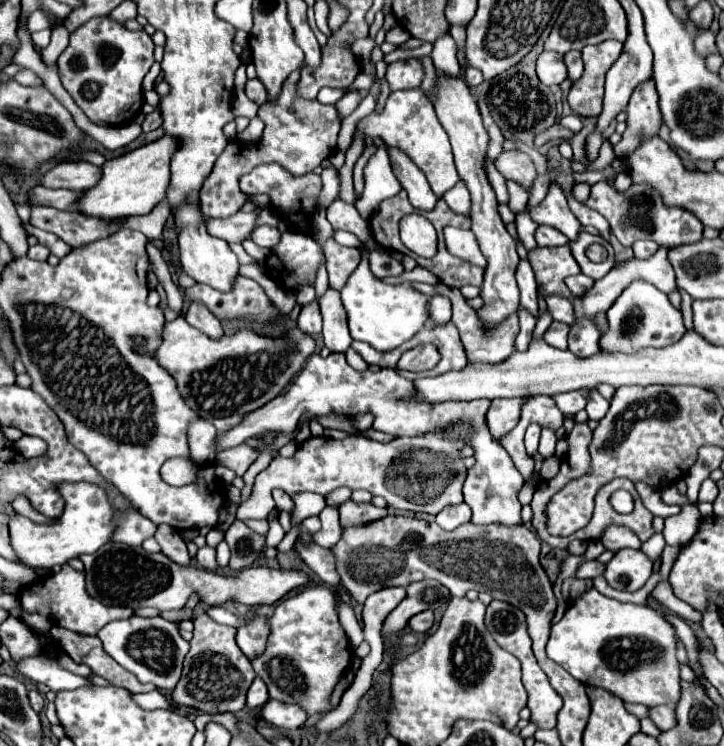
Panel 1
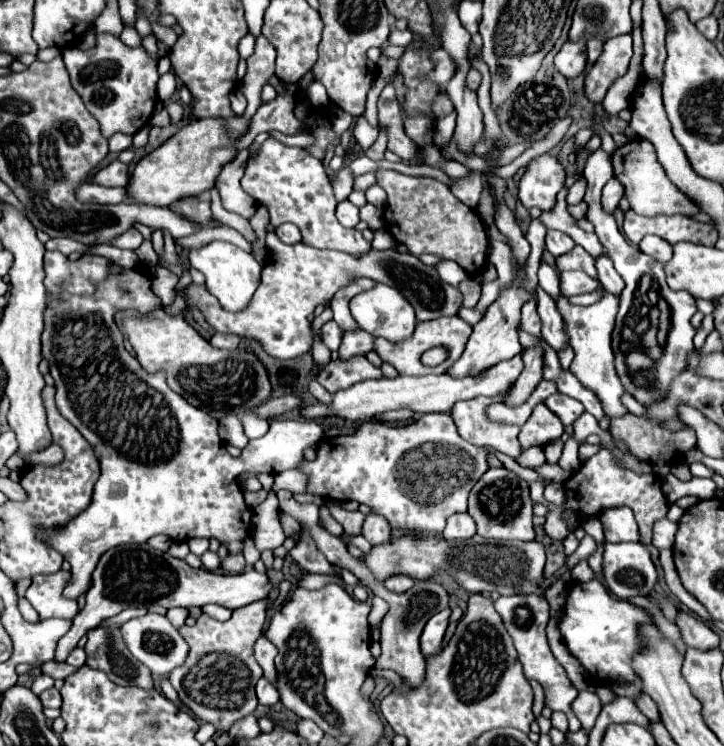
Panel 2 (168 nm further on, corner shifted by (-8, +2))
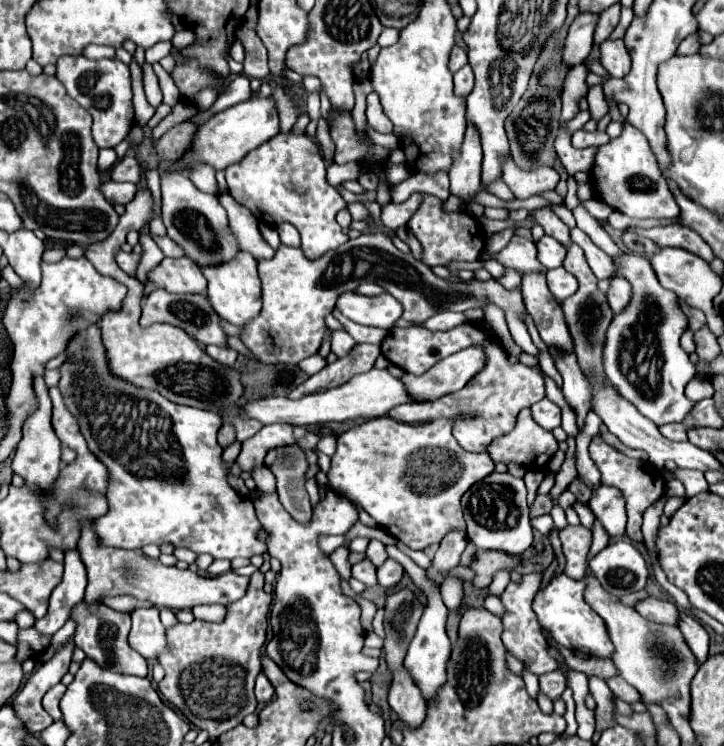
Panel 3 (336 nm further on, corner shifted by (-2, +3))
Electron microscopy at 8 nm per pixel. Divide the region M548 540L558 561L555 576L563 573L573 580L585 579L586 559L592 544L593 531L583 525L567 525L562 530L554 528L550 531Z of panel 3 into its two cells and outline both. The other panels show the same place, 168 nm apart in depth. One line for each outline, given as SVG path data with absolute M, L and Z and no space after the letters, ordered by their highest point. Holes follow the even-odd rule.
M567 525L560 531L562 552L566 558L564 573L573 580L585 579L587 554L593 540L593 531L583 525Z
M554 528L552 531L550 531L548 535L548 540L550 540L550 544L552 546L552 550L554 551L554 556L557 558L558 565L554 571L555 576L558 576L558 574L564 573L566 558L563 555L562 552L562 546L561 546L561 540L560 537L560 531L558 531L557 528Z

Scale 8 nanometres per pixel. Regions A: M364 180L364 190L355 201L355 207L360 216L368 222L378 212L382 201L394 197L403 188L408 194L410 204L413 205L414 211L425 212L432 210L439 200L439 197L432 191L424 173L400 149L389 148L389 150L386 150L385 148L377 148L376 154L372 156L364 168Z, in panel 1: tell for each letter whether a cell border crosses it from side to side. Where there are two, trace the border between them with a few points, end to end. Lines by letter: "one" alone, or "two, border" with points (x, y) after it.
A: two, border (389, 150), (388, 158), (392, 172), (403, 187)

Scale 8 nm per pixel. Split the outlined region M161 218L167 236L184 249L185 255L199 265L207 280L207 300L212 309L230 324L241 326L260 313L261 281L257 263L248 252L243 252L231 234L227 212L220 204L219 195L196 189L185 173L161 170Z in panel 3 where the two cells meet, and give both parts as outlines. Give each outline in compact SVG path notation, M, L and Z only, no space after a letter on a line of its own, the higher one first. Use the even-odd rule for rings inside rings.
M161 170L161 218L167 236L184 249L185 255L201 266L227 262L239 252L239 246L231 234L227 212L220 204L219 195L196 189L185 173Z
M239 250L227 262L201 266L200 270L207 280L205 291L207 300L219 317L240 327L260 313L261 281L257 272L257 263L250 253Z

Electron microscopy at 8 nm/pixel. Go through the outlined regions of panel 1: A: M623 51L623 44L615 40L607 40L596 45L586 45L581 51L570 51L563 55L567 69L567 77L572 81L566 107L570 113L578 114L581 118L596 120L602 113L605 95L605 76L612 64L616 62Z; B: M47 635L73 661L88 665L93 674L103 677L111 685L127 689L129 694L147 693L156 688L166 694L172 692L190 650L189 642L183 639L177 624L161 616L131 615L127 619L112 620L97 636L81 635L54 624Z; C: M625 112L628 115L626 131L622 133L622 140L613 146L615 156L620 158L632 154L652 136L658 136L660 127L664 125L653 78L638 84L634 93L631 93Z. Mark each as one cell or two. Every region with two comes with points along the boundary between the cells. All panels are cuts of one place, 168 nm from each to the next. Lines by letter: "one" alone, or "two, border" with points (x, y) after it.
A: two, border (581, 51), (581, 78), (573, 84)
B: two, border (97, 636), (103, 649), (123, 668), (129, 670), (141, 682), (149, 682), (156, 687)
C: one

